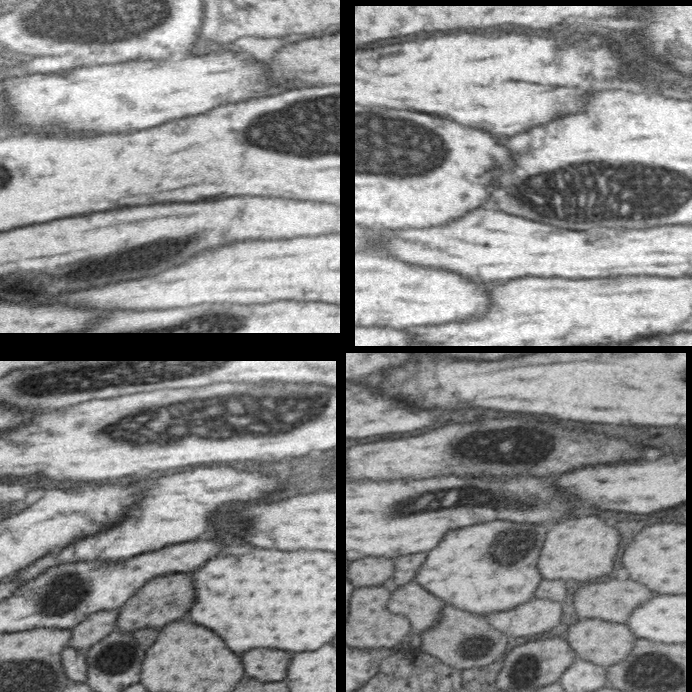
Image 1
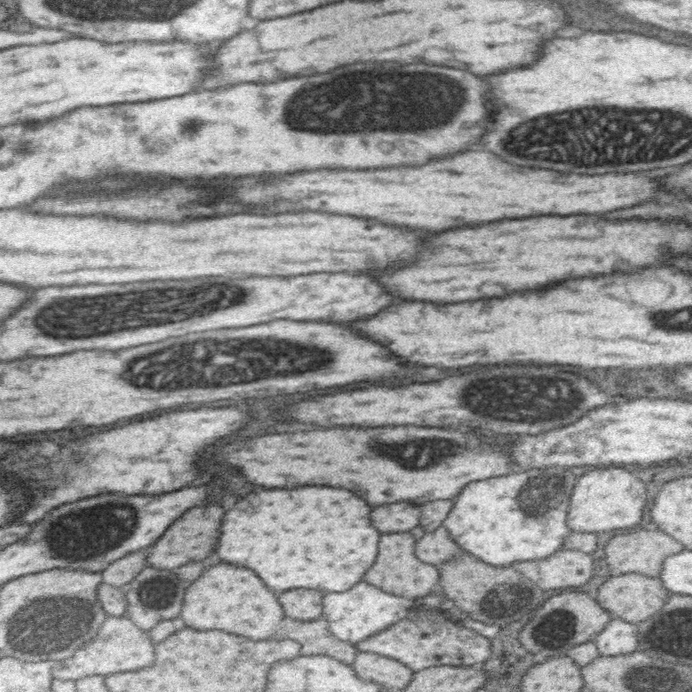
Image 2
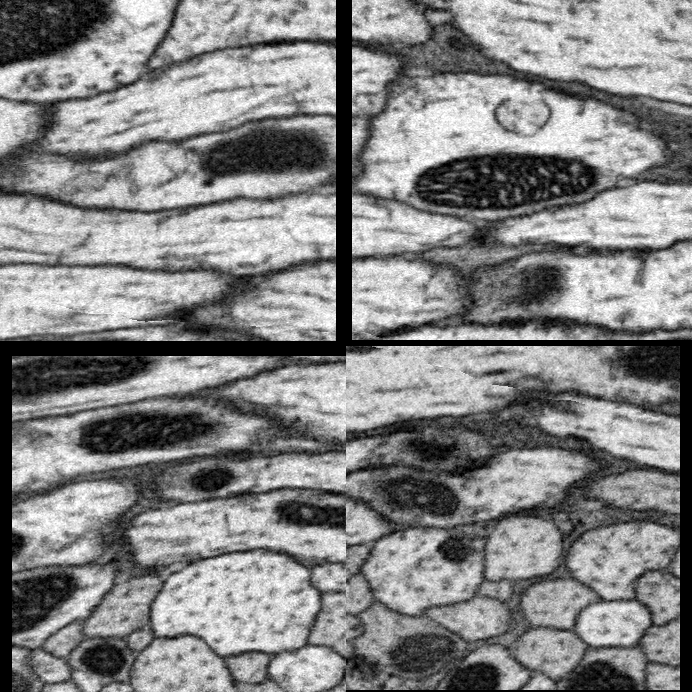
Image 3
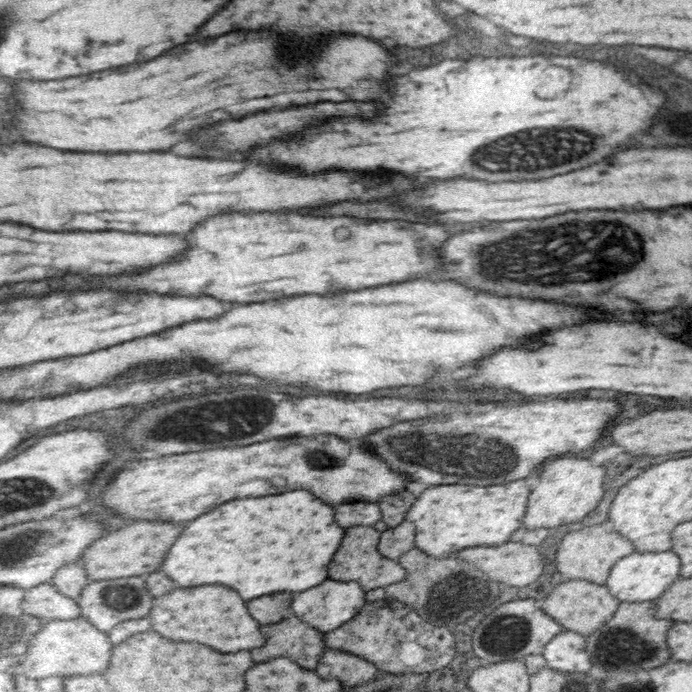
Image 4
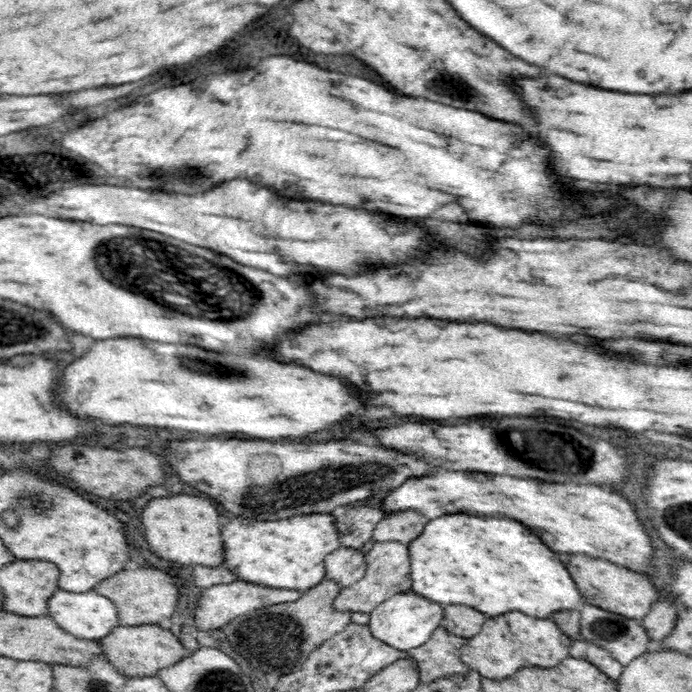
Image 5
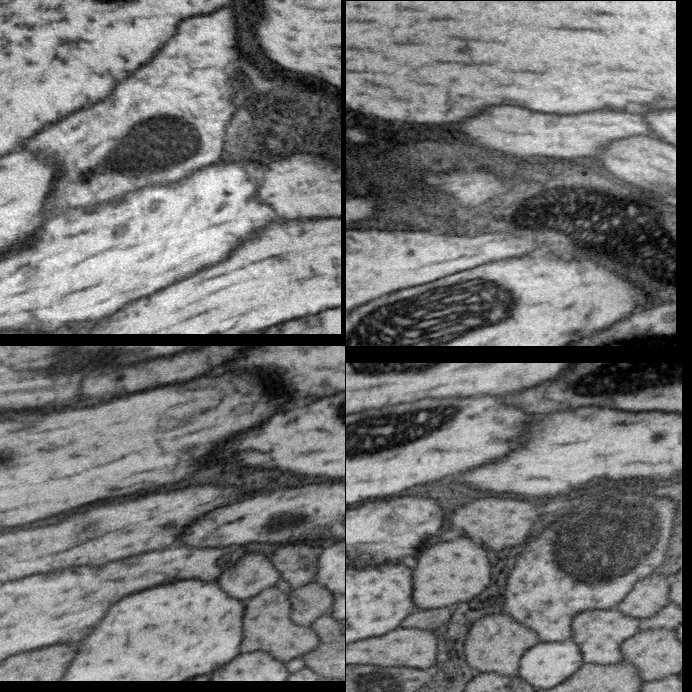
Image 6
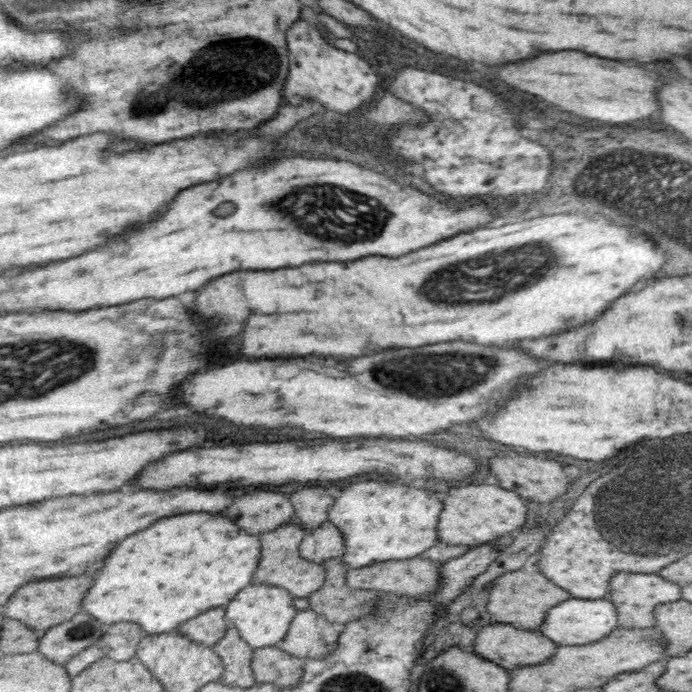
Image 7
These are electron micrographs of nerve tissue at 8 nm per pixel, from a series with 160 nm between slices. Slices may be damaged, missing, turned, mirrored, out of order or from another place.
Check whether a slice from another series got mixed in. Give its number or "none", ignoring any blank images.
none

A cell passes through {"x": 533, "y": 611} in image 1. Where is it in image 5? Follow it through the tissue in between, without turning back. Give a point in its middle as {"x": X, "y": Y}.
{"x": 217, "y": 605}

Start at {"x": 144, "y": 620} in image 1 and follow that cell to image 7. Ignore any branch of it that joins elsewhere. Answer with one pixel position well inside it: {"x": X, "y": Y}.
{"x": 42, "y": 605}

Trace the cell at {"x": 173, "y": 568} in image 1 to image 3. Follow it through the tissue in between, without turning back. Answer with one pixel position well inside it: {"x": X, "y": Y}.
{"x": 24, "y": 608}

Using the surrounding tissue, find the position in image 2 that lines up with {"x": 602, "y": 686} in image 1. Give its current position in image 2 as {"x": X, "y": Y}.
{"x": 653, "y": 642}

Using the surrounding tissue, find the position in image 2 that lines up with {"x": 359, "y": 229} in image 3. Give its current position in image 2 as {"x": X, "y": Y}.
{"x": 435, "y": 183}

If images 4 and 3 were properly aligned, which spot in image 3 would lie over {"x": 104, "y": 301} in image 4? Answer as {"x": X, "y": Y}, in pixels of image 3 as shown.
{"x": 63, "y": 364}

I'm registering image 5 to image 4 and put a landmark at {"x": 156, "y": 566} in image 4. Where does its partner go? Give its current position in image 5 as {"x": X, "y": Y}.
{"x": 560, "y": 595}

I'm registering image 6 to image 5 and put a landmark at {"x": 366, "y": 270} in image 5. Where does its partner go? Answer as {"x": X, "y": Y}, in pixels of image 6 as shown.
{"x": 273, "y": 316}

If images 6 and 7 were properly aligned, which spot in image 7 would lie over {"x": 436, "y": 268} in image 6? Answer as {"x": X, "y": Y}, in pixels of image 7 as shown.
{"x": 508, "y": 223}

